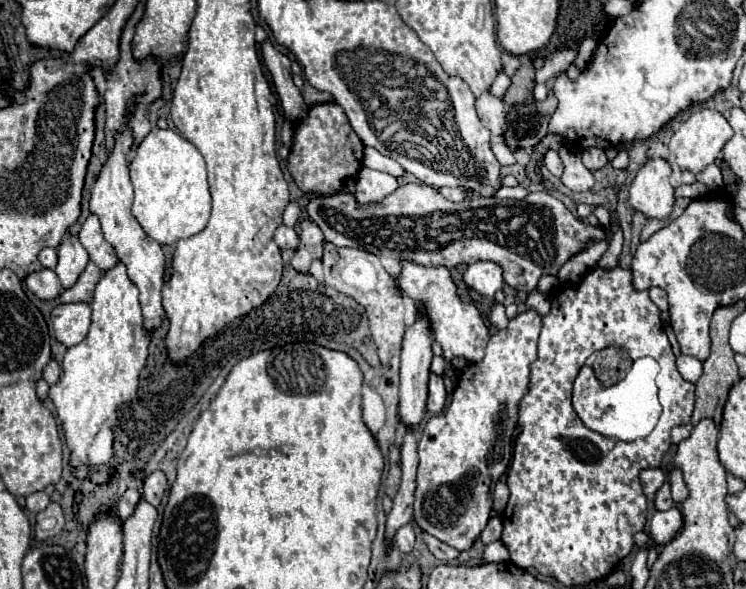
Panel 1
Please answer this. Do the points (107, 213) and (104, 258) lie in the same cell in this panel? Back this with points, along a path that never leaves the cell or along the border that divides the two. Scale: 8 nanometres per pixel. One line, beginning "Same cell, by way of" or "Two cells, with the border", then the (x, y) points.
Two cells, with the border (92, 214), (97, 215), (98, 219), (100, 219), (104, 239), (114, 247), (119, 262)

